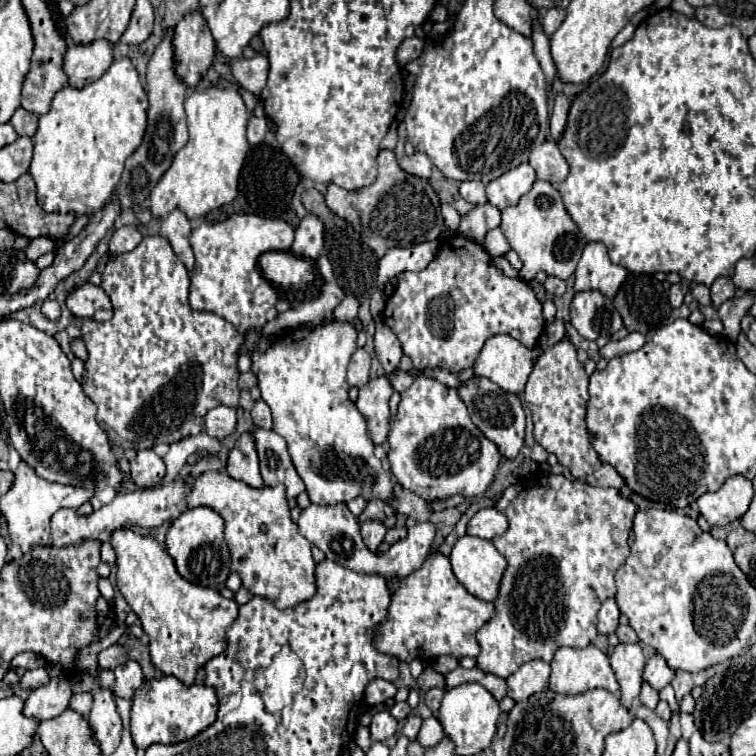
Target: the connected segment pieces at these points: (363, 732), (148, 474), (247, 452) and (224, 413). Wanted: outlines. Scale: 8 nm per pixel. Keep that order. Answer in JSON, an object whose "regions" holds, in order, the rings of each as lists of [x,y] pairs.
{"regions":[[[[361,727],[357,728],[356,735],[355,735],[355,743],[356,745],[361,748],[364,752],[367,752],[372,745],[372,740],[370,736],[369,727]]],[[[137,451],[137,457],[131,461],[131,479],[137,483],[137,487],[153,487],[163,479],[163,475],[165,463],[155,451]]],[[[243,433],[235,441],[227,457],[227,473],[233,479],[241,479],[251,487],[263,487],[253,433]]],[[[221,405],[221,407],[211,409],[205,415],[205,431],[207,431],[207,435],[215,437],[219,441],[235,431],[235,423],[237,423],[237,417],[235,417],[235,409],[231,409],[231,407]]]]}

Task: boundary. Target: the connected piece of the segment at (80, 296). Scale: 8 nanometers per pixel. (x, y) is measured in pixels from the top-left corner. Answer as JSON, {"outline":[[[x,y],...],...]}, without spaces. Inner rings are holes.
{"outline":[[[83,283],[67,293],[67,309],[77,317],[91,317],[95,321],[107,321],[113,315],[109,297],[101,287]]]}

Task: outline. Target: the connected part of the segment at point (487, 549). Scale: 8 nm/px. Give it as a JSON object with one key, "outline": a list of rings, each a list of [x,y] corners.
{"outline":[[[471,535],[461,537],[451,551],[451,563],[455,577],[471,595],[483,601],[497,597],[507,561],[491,541]]]}

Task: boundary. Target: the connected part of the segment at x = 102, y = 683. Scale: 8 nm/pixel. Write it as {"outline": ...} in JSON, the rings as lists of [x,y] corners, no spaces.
{"outline":[[[101,670],[94,677],[94,680],[98,687],[109,689],[115,683],[115,676],[112,670]]]}

